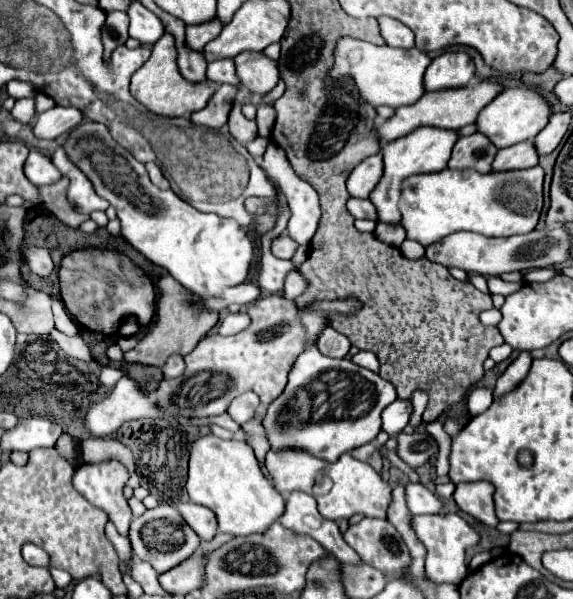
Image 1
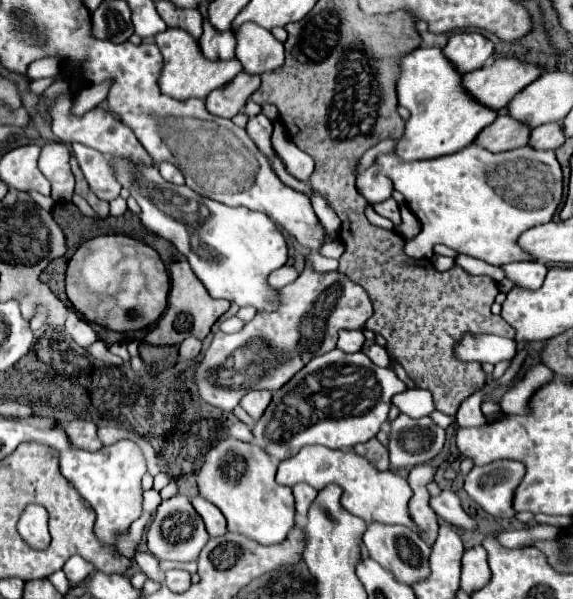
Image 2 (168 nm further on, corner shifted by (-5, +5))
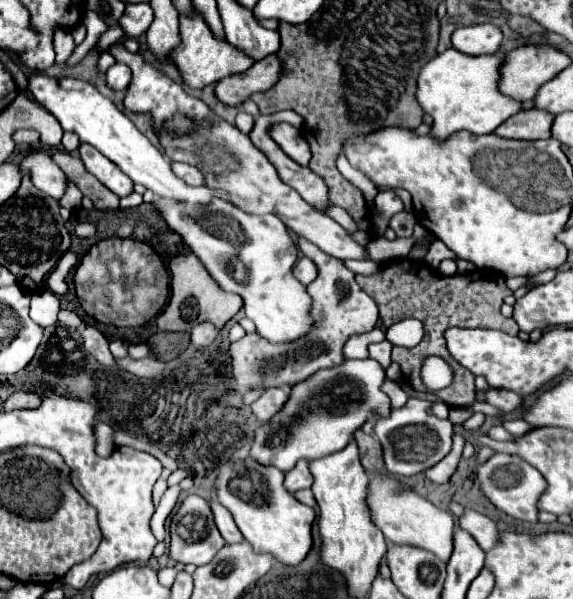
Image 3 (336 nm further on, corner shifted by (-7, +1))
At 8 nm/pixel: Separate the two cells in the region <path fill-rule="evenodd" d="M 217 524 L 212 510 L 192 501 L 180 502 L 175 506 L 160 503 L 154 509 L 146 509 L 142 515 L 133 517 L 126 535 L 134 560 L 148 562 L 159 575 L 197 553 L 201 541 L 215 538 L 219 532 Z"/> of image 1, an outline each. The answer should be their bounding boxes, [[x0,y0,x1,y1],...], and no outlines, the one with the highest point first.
[[175,500,218,541],[126,503,201,575]]

